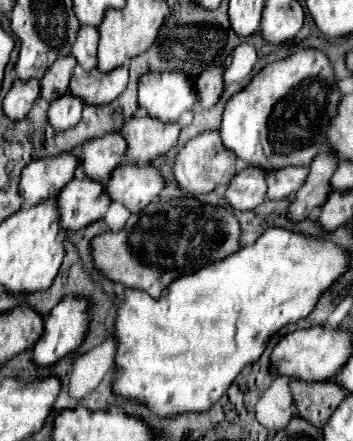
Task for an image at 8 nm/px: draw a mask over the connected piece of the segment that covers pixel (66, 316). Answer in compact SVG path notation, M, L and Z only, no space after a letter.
M64 297L44 323L44 333L32 349L38 367L52 367L62 357L74 353L88 331L88 303L78 297Z

